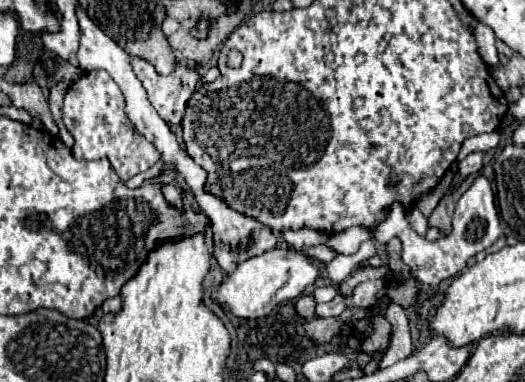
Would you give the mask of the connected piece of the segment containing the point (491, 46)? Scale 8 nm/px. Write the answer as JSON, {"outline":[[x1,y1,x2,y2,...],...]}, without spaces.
{"outline":[[477,23,475,29,475,39,477,39,477,45,479,45,479,55,483,57,483,61,487,63,489,68,499,65,499,55,497,55,497,49,495,49,495,33,491,27,487,27,485,23]]}

